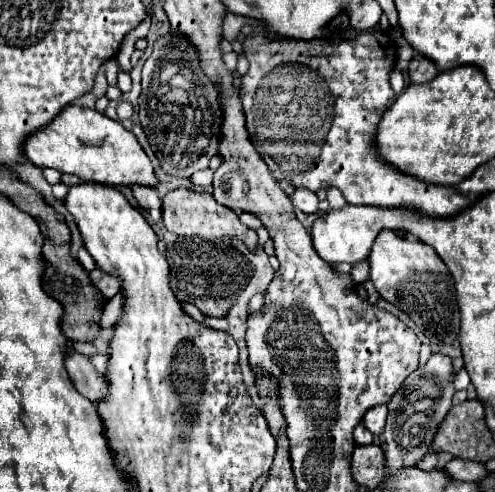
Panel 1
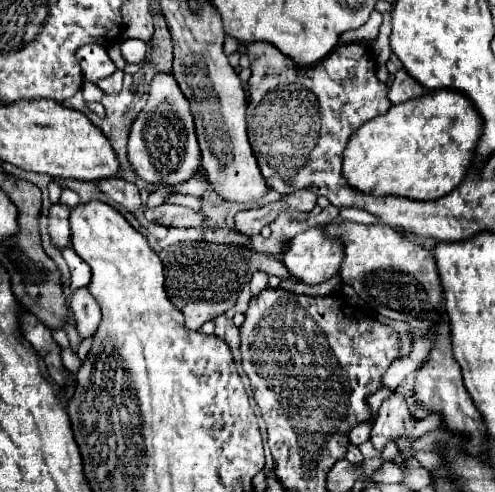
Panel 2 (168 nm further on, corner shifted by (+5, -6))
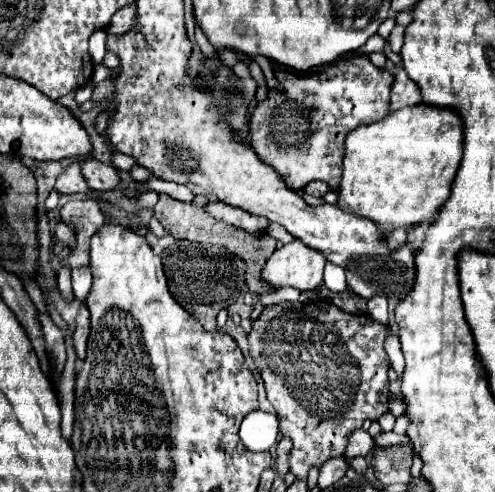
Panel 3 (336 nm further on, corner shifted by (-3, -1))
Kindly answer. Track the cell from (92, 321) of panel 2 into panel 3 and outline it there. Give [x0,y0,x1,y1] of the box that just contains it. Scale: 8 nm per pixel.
[74,303,90,359]

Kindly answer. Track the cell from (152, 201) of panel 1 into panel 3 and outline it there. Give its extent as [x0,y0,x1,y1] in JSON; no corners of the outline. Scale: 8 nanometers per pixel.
[82,159,124,191]

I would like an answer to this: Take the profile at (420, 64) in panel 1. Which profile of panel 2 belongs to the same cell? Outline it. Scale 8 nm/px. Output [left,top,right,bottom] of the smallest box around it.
[388,70,424,104]

